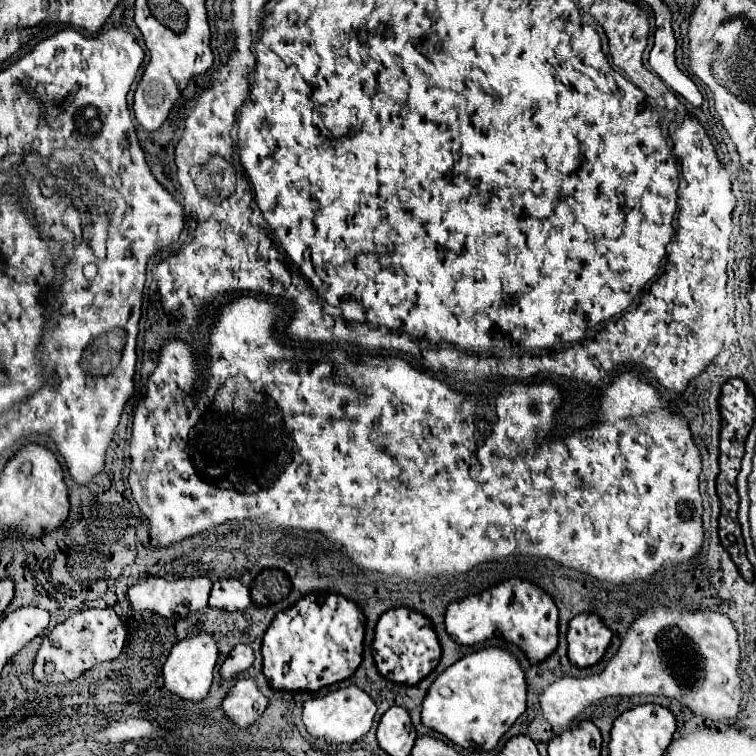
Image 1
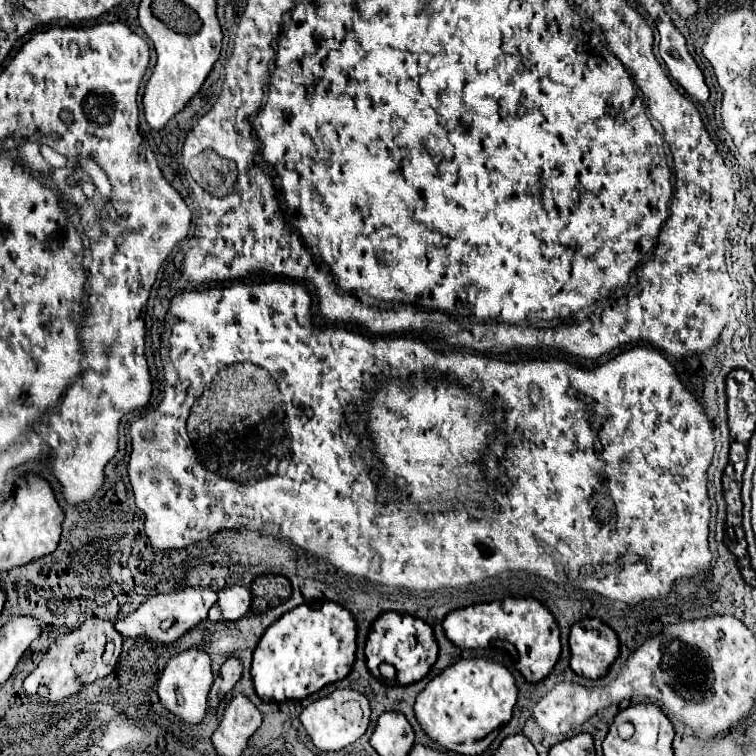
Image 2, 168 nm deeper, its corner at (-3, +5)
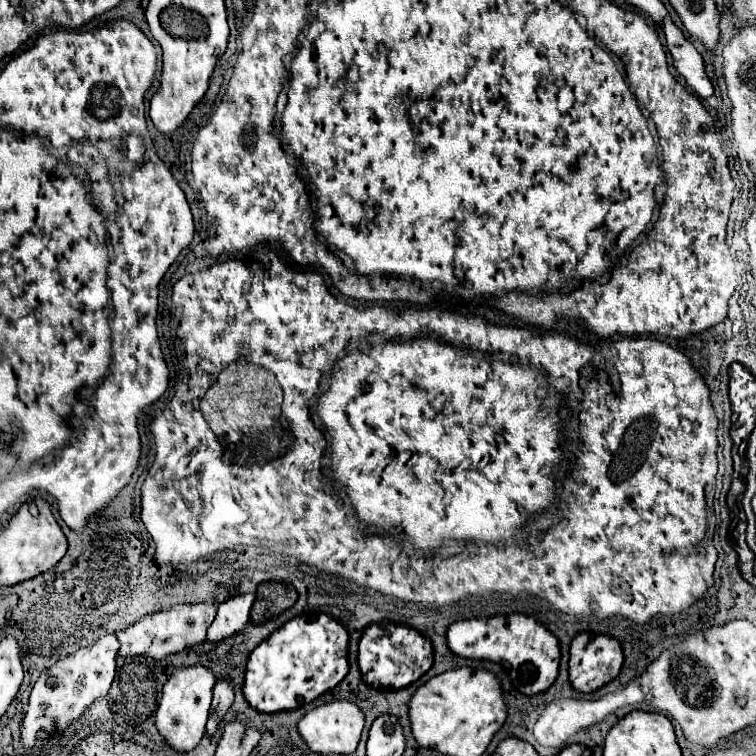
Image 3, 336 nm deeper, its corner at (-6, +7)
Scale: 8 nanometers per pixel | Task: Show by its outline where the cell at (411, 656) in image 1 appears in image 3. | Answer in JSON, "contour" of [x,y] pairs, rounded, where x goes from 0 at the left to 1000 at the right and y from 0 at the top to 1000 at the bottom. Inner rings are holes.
{"contour":[[[495,824],[481,832],[474,858],[474,880],[479,888],[479,898],[492,909],[511,911],[532,911],[548,901],[553,901],[571,882],[571,851],[556,835],[529,824]]]}

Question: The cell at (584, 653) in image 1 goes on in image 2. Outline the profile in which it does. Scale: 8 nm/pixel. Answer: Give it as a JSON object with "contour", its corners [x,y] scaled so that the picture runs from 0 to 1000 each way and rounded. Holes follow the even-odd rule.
{"contour":[[[771,819],[755,829],[755,885],[776,898],[803,893],[808,877],[819,866],[819,848],[808,829],[792,819]]]}

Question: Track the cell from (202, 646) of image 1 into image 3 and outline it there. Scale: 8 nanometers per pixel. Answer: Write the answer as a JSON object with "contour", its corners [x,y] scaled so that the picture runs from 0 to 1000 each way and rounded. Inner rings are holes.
{"contour":[[[251,880],[233,885],[228,896],[220,901],[206,940],[206,962],[217,972],[222,985],[228,985],[235,993],[254,993],[265,983],[275,954],[283,903],[286,903],[286,893],[272,880]]]}

